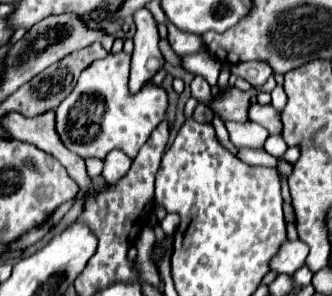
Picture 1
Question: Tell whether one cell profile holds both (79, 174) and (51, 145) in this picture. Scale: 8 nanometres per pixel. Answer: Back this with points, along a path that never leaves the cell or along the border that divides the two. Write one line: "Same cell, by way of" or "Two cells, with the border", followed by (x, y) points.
Same cell, by way of (67, 159)

